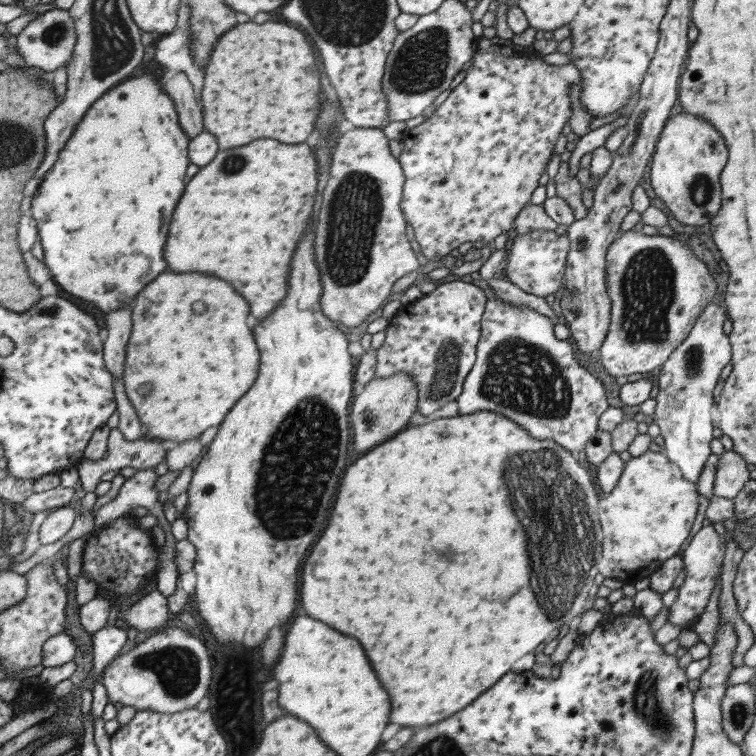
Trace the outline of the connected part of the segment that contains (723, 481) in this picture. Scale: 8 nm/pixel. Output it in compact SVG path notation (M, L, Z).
M725 451L718 461L717 473L713 484L713 494L724 498L733 498L750 480L748 462L734 451Z

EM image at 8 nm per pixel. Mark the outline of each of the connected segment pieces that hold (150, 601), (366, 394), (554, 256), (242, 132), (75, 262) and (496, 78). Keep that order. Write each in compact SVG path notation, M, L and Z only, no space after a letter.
M158 590L144 594L127 612L118 612L117 618L122 618L130 628L138 632L162 630L166 628L169 609L167 598Z
M395 372L386 378L375 376L374 380L366 384L362 392L354 395L351 401L350 424L352 424L352 432L354 432L354 444L352 444L354 450L370 450L370 448L382 444L384 440L392 438L396 432L404 430L409 424L410 417L417 411L418 397L417 384L411 374L407 374L407 372Z
M534 230L526 234L513 234L507 247L507 266L503 269L504 280L510 280L518 288L545 298L563 287L565 268L570 250L567 234L558 235L552 230Z
M246 22L230 28L216 42L206 66L202 106L204 128L218 138L220 150L244 146L258 138L274 138L282 144L304 142L312 134L314 120L320 112L320 72L304 34L282 22Z
M144 72L141 76L132 77L122 84L118 84L116 88L108 90L98 98L90 106L86 116L78 126L78 130L74 130L72 138L68 140L68 146L62 148L54 168L43 176L43 181L40 183L39 188L32 196L31 210L32 217L36 219L38 228L38 236L40 236L40 244L44 250L45 265L51 270L52 278L60 284L66 291L70 292L82 300L88 300L100 308L102 312L110 312L116 308L122 308L124 304L132 302L132 298L148 284L152 282L158 274L164 272L166 262L162 258L162 250L166 244L166 236L168 236L168 226L172 220L172 212L184 192L184 174L188 168L188 136L182 131L179 124L179 117L175 110L175 104L170 100L170 96L162 92L160 88L160 80L156 78L156 74L152 72Z
M479 47L477 51L475 52L475 55L472 59L472 65L467 69L466 76L456 86L456 88L452 89L451 94L448 96L447 100L441 105L438 106L438 109L435 111L430 111L426 119L424 119L424 122L422 124L418 124L416 128L410 128L410 130L405 130L402 134L400 139L404 143L404 150L400 152L400 156L398 156L398 161L400 162L400 165L402 167L404 176L405 176L405 183L403 186L403 195L401 200L401 209L404 213L404 217L406 218L406 223L410 225L410 228L412 228L412 232L414 232L414 240L420 244L421 252L424 254L428 260L430 260L432 263L438 262L442 257L449 254L451 250L456 250L461 244L464 244L464 242L478 242L479 240L494 240L496 236L500 236L500 234L504 233L512 233L513 225L518 218L518 213L522 212L523 208L530 203L530 196L532 196L532 192L538 188L538 179L540 176L542 176L542 173L545 171L546 166L548 165L548 162L550 161L552 155L553 155L553 149L555 148L556 141L558 140L558 136L560 133L562 133L562 129L564 126L566 126L567 123L570 122L570 118L572 118L572 98L570 98L570 88L573 84L569 84L566 80L562 79L562 75L558 74L558 66L556 65L548 65L548 63L544 63L540 59L540 55L537 54L522 54L520 56L504 56L503 54L498 54L497 52L482 52L479 50Z

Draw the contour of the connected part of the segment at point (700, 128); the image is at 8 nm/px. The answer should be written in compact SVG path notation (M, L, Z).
M677 108L666 122L660 133L655 152L651 160L651 185L658 198L666 204L668 210L674 214L676 220L685 226L705 226L715 219L721 209L721 171L727 164L728 150L726 141L720 132L706 120L692 116L688 112Z

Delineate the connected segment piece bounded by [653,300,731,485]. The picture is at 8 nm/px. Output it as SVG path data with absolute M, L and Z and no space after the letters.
M716 300L708 303L688 336L674 349L658 374L658 388L660 390L655 397L656 407L653 413L653 422L659 426L661 435L665 440L665 448L662 450L672 463L676 463L680 467L683 477L695 485L705 467L707 458L712 454L710 442L714 438L712 435L714 422L712 422L710 410L715 402L714 387L718 384L718 378L720 378L723 368L731 362L729 335L726 335L722 329L727 315L725 307L720 306Z

